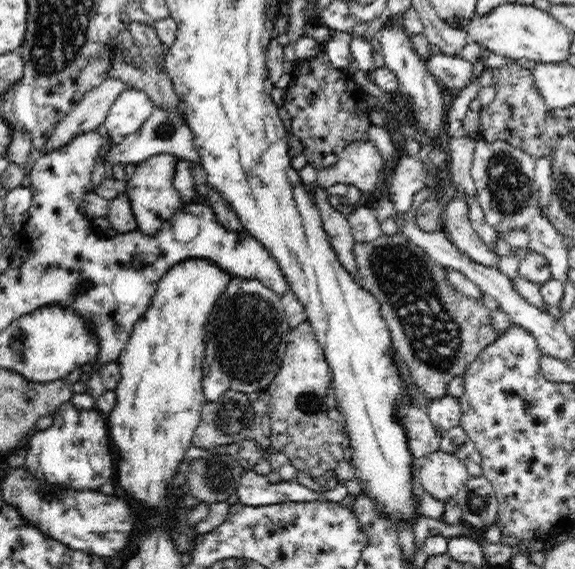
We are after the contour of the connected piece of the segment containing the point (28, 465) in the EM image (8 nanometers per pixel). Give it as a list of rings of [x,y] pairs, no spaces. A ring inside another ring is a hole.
[[[60,404],[59,410],[52,413],[53,424],[43,430],[37,430],[25,442],[27,458],[25,458],[25,469],[33,473],[38,479],[52,483],[54,486],[69,487],[75,490],[99,491],[101,486],[114,477],[114,446],[108,435],[105,416],[91,409],[77,409],[71,404]]]

